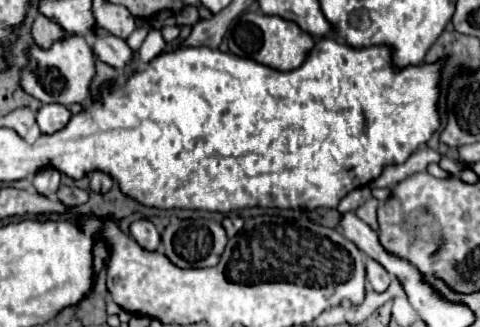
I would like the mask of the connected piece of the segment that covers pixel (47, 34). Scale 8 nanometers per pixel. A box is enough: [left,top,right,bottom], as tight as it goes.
[33,16,71,48]

